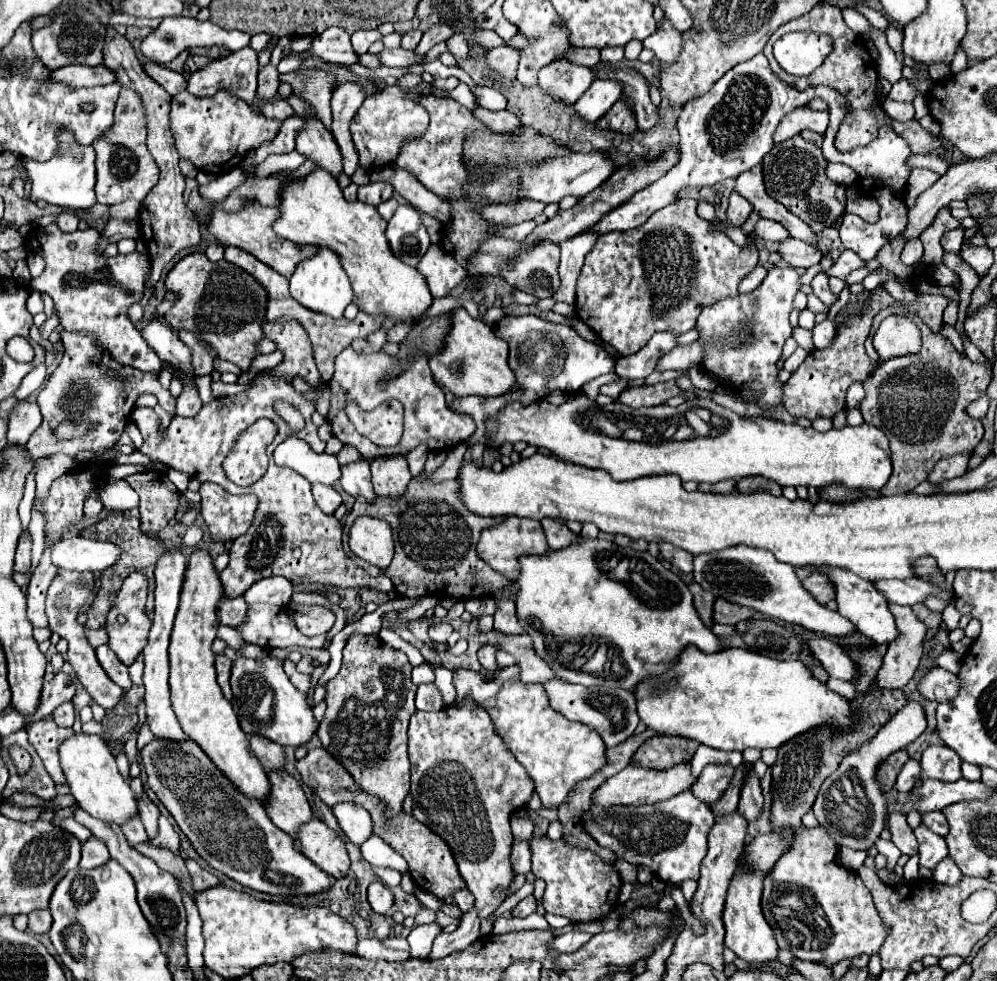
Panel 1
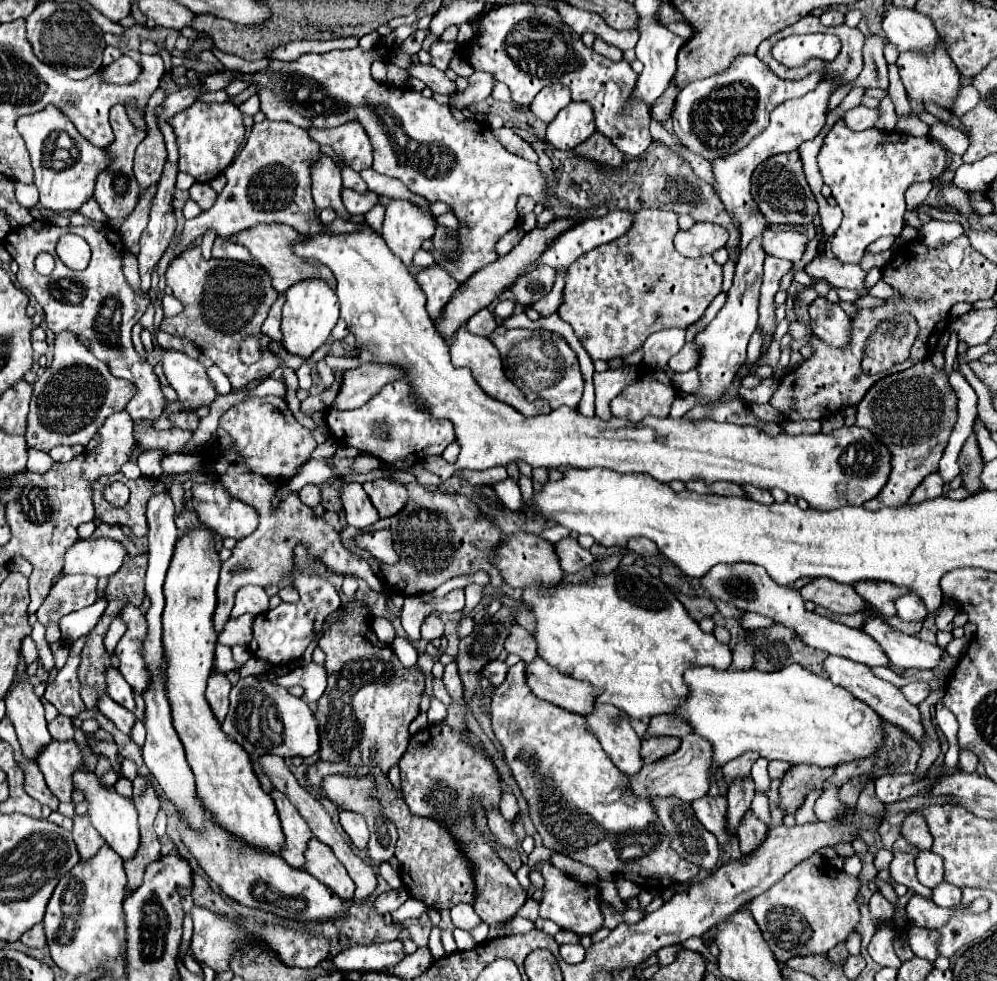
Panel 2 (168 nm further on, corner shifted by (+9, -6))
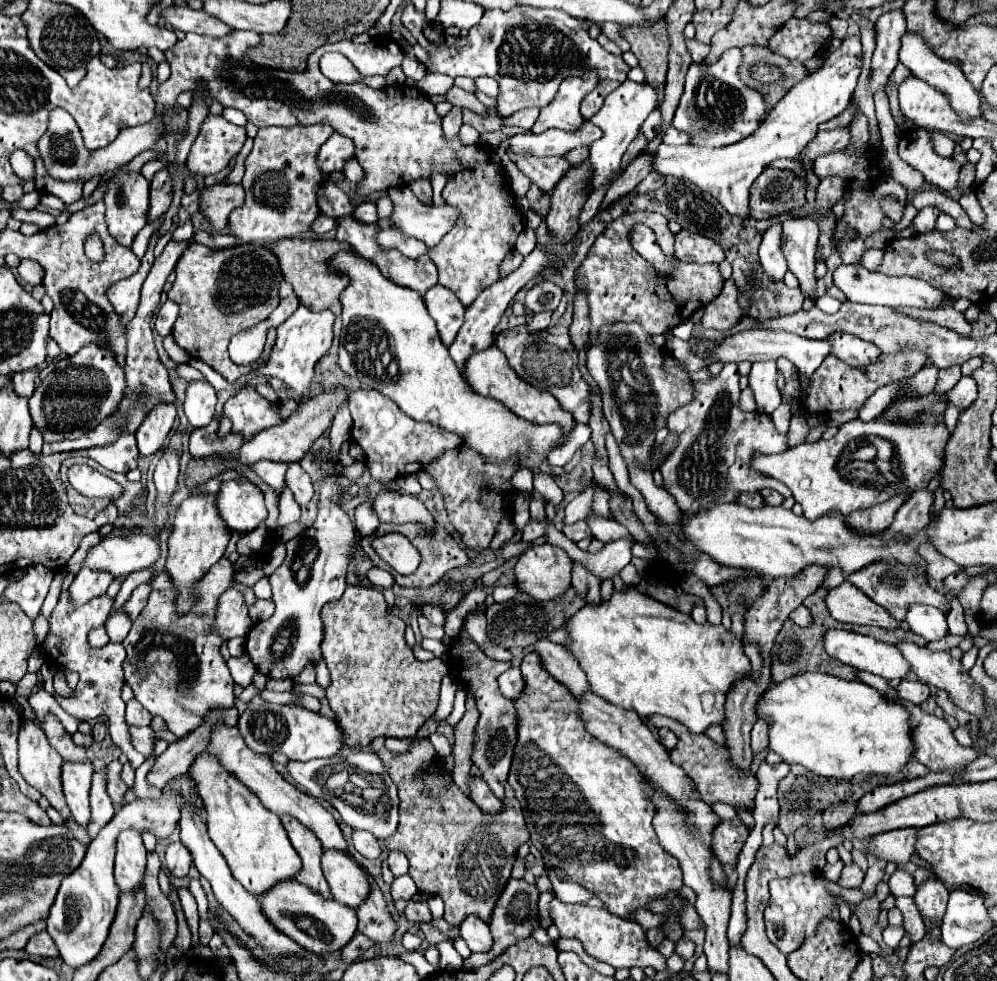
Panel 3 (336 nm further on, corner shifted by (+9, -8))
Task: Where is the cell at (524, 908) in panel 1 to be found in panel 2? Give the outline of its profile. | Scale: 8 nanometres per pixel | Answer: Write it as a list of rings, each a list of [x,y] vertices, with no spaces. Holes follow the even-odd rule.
[[[528,899],[526,905],[522,905],[522,909],[518,911],[518,915],[524,919],[530,919],[530,921],[536,921],[538,919],[538,905],[540,903],[536,899]]]

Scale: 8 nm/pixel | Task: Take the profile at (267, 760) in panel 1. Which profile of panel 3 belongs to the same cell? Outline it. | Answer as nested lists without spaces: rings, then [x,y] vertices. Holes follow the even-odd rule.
[[[366,871],[366,877],[370,881],[370,893],[368,893],[368,899],[364,899],[364,903],[356,909],[358,933],[370,937],[376,943],[390,941],[396,931],[396,923],[388,911],[388,905],[374,877],[368,871]]]

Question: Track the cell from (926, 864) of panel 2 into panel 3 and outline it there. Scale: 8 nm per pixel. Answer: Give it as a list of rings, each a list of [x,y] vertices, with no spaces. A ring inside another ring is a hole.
[[[930,873],[928,879],[922,885],[918,885],[914,901],[916,901],[916,907],[920,909],[922,917],[932,919],[932,921],[940,921],[946,911],[948,895],[950,893],[944,887],[944,883],[934,873]]]

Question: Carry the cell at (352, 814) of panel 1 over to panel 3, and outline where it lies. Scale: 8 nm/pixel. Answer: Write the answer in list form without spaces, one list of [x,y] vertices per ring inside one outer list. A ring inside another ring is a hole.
[[[354,829],[352,831],[352,843],[354,843],[354,849],[368,859],[376,859],[380,855],[380,843],[372,833]]]

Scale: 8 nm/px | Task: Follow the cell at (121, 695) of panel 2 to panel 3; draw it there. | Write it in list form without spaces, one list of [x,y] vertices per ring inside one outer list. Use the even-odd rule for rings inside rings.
[[[132,699],[132,701],[126,703],[126,723],[128,725],[144,727],[144,725],[150,723],[150,719],[152,719],[152,715],[136,699]]]

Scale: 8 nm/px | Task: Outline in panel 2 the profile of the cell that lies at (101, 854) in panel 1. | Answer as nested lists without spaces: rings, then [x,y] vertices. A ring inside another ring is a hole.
[[[76,815],[74,817],[74,829],[72,829],[72,835],[74,835],[74,841],[78,845],[78,851],[80,851],[80,857],[86,859],[86,857],[92,857],[106,841],[100,837],[100,833],[90,825],[90,819],[86,815]]]

